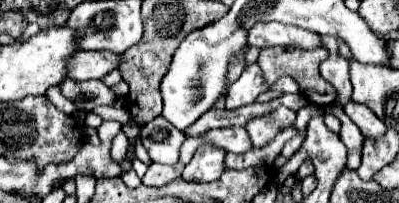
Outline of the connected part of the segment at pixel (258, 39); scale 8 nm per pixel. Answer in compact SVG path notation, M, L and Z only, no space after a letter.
M257 23L247 31L247 43L255 47L299 47L299 49L315 49L323 47L319 35L295 27L295 25L283 25L283 23Z

